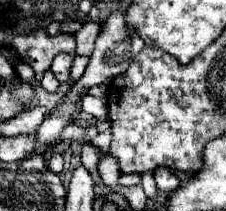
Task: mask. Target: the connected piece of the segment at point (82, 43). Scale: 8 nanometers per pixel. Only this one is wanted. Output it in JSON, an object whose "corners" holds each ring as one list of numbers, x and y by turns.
{"corners":[[85,21,83,27,77,33,73,33,75,43,77,43,77,55,89,57,93,53,93,45,95,45,95,39,97,39,97,31,99,31,99,23]]}

